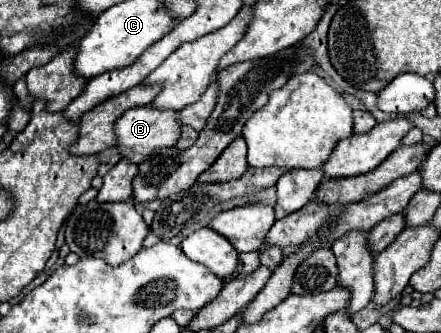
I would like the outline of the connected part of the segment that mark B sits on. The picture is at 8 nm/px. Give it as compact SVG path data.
M150 104L130 108L116 122L116 136L118 136L120 154L124 158L132 160L134 164L140 164L146 158L156 156L162 148L176 146L176 142L180 138L180 130L182 130L182 122L180 122L178 110L158 110Z

